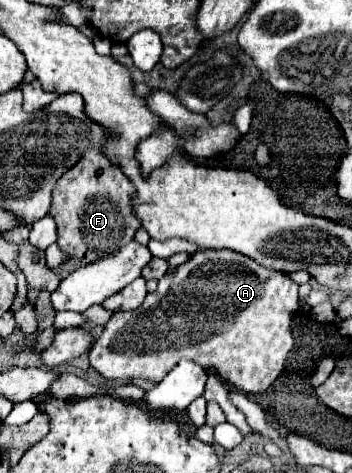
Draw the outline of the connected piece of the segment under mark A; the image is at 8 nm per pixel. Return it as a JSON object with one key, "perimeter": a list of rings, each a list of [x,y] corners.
{"perimeter":[[[205,250],[191,256],[189,262],[171,268],[159,280],[155,292],[149,292],[143,304],[129,312],[115,312],[105,324],[101,338],[89,350],[91,366],[107,380],[149,380],[157,384],[181,360],[195,360],[207,370],[213,370],[221,380],[257,394],[275,382],[283,372],[287,354],[293,348],[291,316],[299,308],[297,288],[289,276],[273,268],[261,266],[255,260],[233,250]]]}

